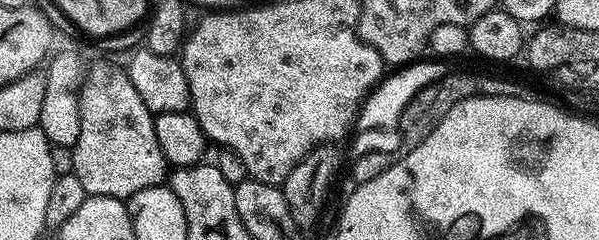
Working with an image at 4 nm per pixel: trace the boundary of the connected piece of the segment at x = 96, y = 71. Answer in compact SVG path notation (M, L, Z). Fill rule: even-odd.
M98 62L85 71L78 91L78 107L80 108L80 136L73 146L74 172L87 196L99 194L109 198L129 200L136 192L144 188L161 186L168 178L168 163L164 152L160 152L160 144L156 141L155 115L140 100L140 95L133 86L129 73L110 62Z

